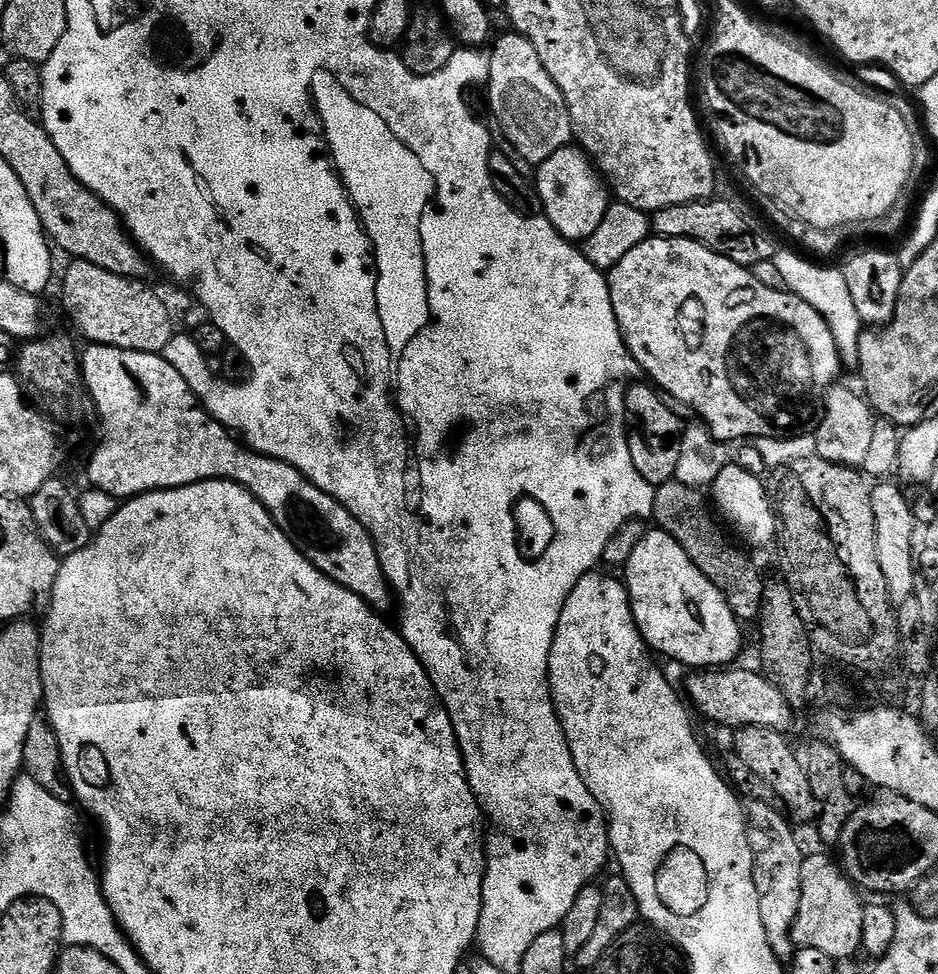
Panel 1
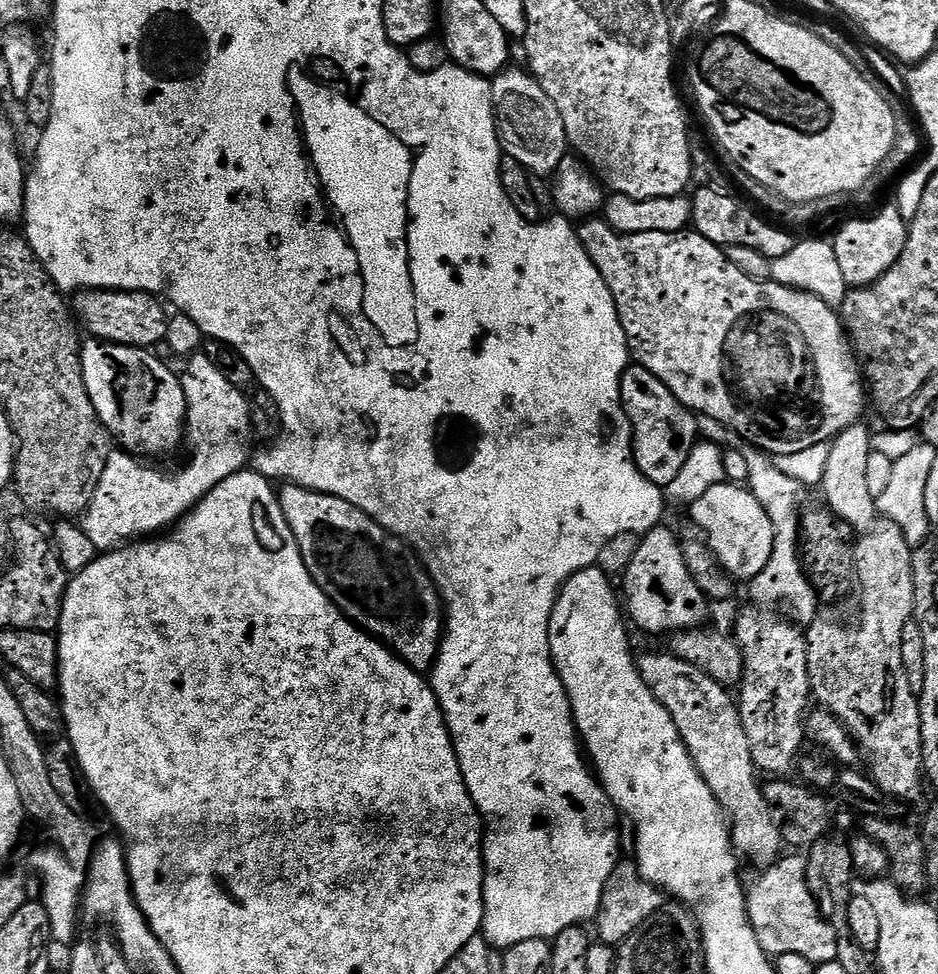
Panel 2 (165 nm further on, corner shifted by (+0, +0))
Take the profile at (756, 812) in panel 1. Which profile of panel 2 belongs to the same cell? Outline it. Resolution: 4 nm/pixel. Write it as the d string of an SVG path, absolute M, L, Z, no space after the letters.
M648 652L639 657L642 678L650 686L654 698L658 698L658 702L666 706L670 718L674 718L674 726L678 726L678 734L698 774L702 774L724 811L737 853L757 864L757 869L769 868L782 855L782 828L776 825L777 817L766 802L761 785L756 785L758 769L750 754L750 742L746 742L746 730L742 730L737 701L725 685L698 670L698 666L690 666L690 662L682 662L664 652Z

